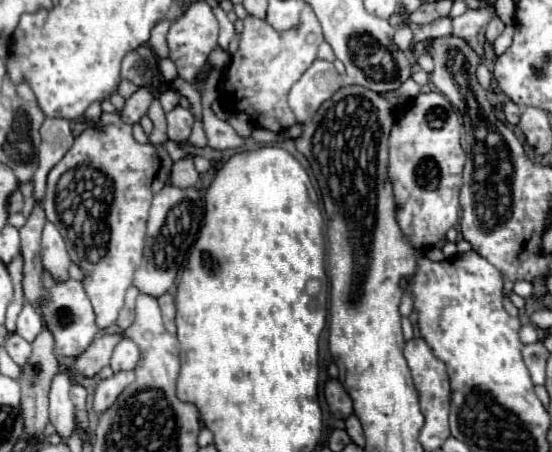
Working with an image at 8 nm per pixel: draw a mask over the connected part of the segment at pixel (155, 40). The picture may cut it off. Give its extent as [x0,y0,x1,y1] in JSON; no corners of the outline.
[149,20,171,58]

